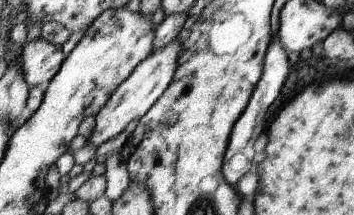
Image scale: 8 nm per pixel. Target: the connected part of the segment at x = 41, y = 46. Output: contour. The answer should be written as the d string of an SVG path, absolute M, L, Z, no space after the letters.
M42 37L22 46L23 69L32 88L55 80L66 61L64 49Z

